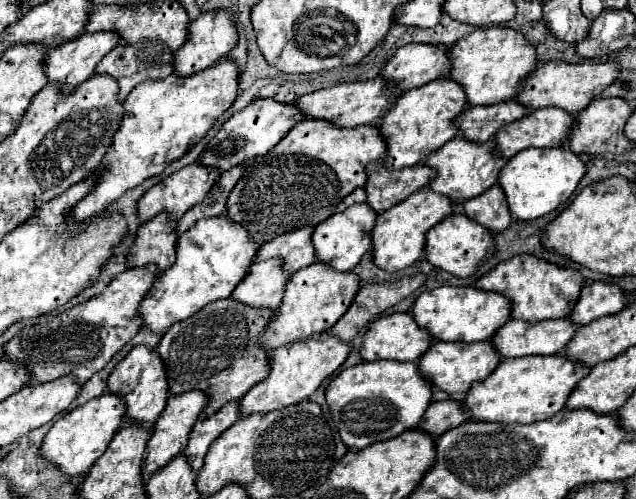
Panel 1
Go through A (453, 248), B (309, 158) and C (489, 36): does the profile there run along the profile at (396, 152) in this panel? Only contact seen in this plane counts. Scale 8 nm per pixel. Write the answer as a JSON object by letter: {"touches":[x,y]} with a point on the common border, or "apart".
{"A":"apart","B":{"touches":[384,138]},"C":{"touches":[463,89]}}

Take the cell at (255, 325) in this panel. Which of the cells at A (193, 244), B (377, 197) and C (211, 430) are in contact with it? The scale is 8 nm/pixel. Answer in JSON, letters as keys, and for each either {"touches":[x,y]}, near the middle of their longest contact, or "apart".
{"A":{"touches":[195,313]},"B":"apart","C":{"touches":[221,408]}}

